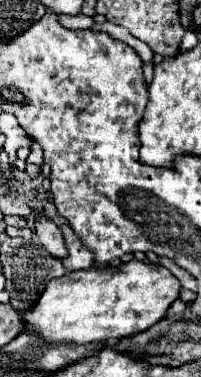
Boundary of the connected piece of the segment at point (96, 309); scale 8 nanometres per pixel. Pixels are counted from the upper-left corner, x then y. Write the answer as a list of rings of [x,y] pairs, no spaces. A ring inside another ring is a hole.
[[[128,261],[122,267],[114,269],[100,269],[90,267],[84,271],[70,271],[58,279],[46,283],[44,293],[40,299],[22,313],[22,325],[26,333],[34,333],[42,337],[46,343],[76,343],[76,345],[90,345],[90,343],[104,343],[104,341],[118,341],[122,337],[136,335],[154,323],[158,323],[170,303],[178,299],[180,281],[162,265],[154,265],[152,261]]]

